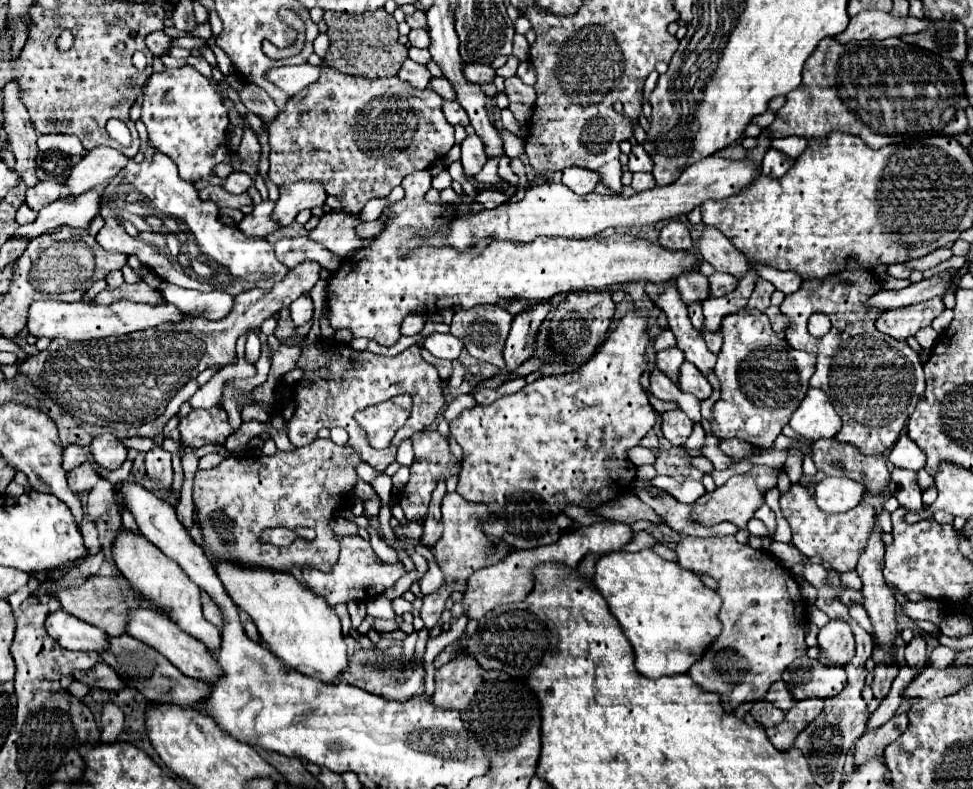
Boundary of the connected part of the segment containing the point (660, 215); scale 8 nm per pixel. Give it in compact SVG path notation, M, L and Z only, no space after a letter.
M706 157L698 163L690 165L676 183L666 187L654 187L634 197L622 195L576 195L562 183L544 183L534 185L526 191L524 199L508 205L500 205L492 211L482 209L478 213L454 219L446 229L436 233L434 247L452 247L458 251L468 251L482 239L494 241L532 241L540 235L550 237L572 237L584 239L600 233L606 227L632 227L632 225L652 225L658 221L666 221L678 215L688 215L694 207L700 207L708 199L726 199L730 195L740 193L744 187L750 187L760 177L760 165L750 159L732 161L722 157Z

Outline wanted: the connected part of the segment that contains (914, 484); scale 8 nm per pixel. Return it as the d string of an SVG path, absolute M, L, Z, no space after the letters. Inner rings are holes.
M894 469L890 479L890 493L900 501L900 505L908 511L922 509L922 491L918 487L918 473L910 469Z

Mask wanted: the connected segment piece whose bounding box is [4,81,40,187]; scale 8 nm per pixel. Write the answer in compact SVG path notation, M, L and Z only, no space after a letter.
M8 83L4 87L4 131L10 139L10 149L16 155L16 171L20 173L26 187L34 187L34 183L40 183L36 177L36 157L38 147L36 131L30 123L26 107L18 99L18 83Z

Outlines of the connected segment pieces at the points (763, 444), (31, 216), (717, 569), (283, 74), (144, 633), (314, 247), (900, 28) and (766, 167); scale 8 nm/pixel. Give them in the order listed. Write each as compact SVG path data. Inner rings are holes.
M742 309L734 315L728 315L722 323L722 335L724 335L724 345L722 351L718 353L718 363L714 369L722 385L722 397L712 407L712 419L710 419L712 433L718 439L736 437L758 449L766 449L766 451L774 449L776 437L782 433L782 427L788 425L792 411L796 411L796 407L802 403L808 391L808 379L814 373L816 359L812 353L784 355L790 349L790 345L772 331L768 317L754 309L752 311Z
M24 203L24 205L18 209L18 213L16 213L16 221L18 221L20 225L28 225L28 223L32 223L36 217L38 217L38 213L32 211L30 207L26 207L26 203Z
M732 535L706 537L706 539L684 537L676 545L676 553L678 553L680 567L694 571L698 575L706 573L714 577L718 581L718 593L724 601L720 609L720 621L724 625L722 635L710 645L710 649L702 655L702 659L694 663L688 675L706 691L720 693L722 705L726 711L734 711L740 703L746 703L746 701L760 701L766 695L768 687L780 681L786 667L794 659L802 657L808 649L804 643L804 629L808 623L806 605L802 601L798 583L780 563L774 563L774 559L768 553L752 549L750 545L740 545Z
M310 63L296 67L278 67L268 71L268 79L288 95L296 95L304 87L316 83L318 77L320 77L320 67L314 67Z
M136 607L130 611L128 635L134 635L136 639L144 641L152 649L160 651L168 661L172 661L176 667L180 667L180 671L184 671L184 675L190 675L194 679L204 679L208 683L212 683L212 679L216 679L216 675L220 675L220 665L216 663L216 655L210 653L204 647L204 643L200 643L196 637L184 633L176 623L172 623L168 617L162 617L160 613L152 611L152 609Z
M298 237L298 239L280 239L274 243L276 257L282 265L288 269L294 269L302 261L318 261L324 269L336 273L340 269L340 263L344 261L342 257L332 255L326 247L320 247L308 237Z
M862 11L860 15L850 19L850 25L836 35L838 43L848 41L882 41L888 37L900 37L904 33L918 33L930 21L928 19L914 19L914 17L892 17L884 11Z
M768 149L766 155L764 155L764 161L762 161L762 173L766 177L772 177L772 179L780 179L788 173L788 169L794 165L794 159L788 157L786 153L778 151L778 149Z

